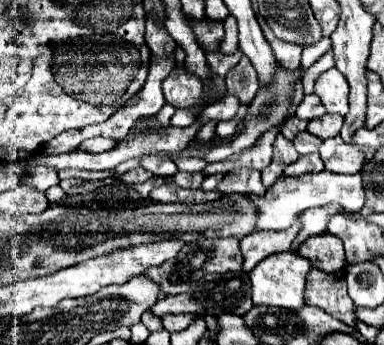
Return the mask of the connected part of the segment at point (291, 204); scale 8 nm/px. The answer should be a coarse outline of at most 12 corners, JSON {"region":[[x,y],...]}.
{"region":[[361,173],[279,179],[257,207],[255,229],[289,229],[303,211],[339,203],[361,211]]}

